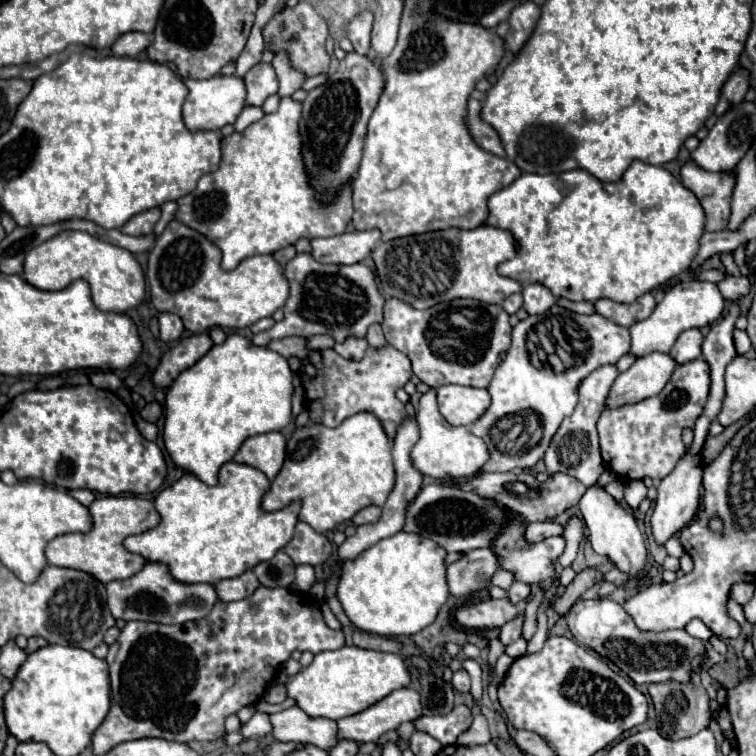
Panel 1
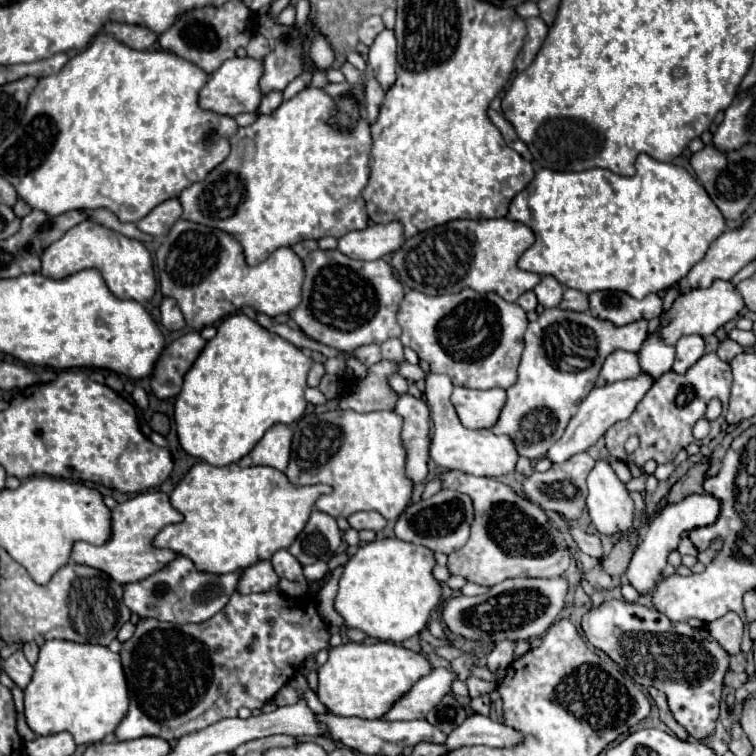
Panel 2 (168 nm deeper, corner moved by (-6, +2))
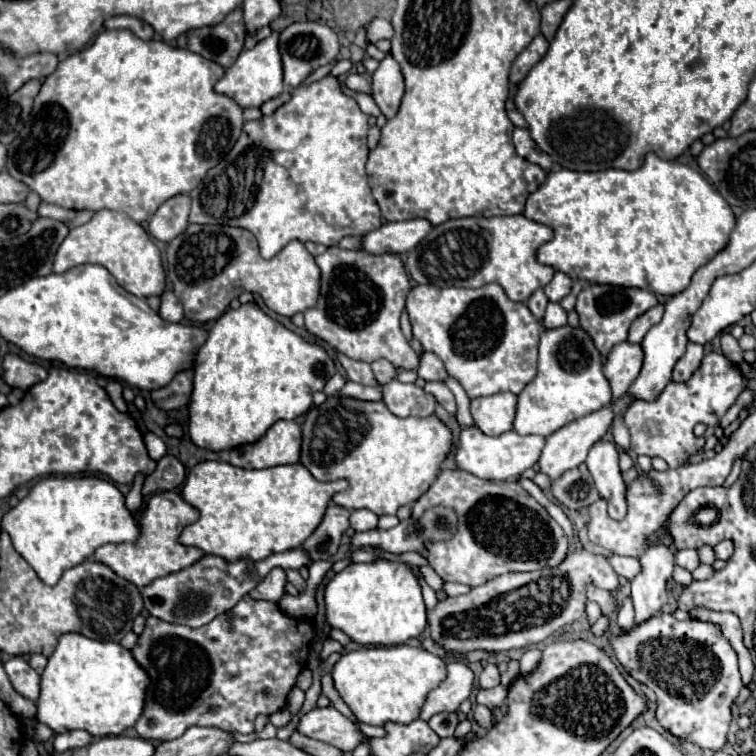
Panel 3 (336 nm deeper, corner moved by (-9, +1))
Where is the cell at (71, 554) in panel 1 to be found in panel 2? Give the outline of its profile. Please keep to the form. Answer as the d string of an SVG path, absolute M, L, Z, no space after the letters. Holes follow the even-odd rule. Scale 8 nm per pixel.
M165 492L137 494L131 500L117 504L117 508L113 510L113 534L107 544L93 546L89 542L77 542L73 546L71 558L77 564L85 564L85 566L107 572L119 584L131 584L131 582L145 580L147 576L155 574L157 570L167 566L171 560L175 560L177 554L173 550L159 550L151 542L165 526L177 524L181 520L183 520L183 514L171 506L169 496Z

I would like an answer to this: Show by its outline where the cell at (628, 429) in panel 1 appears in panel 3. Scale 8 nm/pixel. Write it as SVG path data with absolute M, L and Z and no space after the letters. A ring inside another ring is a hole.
M708 353L688 381L684 383L670 381L654 401L636 399L628 407L628 411L624 413L624 423L632 439L630 449L636 455L662 457L670 467L684 465L688 455L702 449L706 437L714 435L718 421L734 405L738 393L742 391L742 385L744 385L742 373L734 363L730 363L722 353ZM664 423L670 423L670 439L666 439ZM696 423L706 425L706 433L702 437L696 437L692 431Z

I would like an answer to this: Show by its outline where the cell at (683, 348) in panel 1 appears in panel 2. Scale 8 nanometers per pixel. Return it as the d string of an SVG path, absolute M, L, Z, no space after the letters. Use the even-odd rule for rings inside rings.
M683 336L675 344L677 356L673 364L673 372L685 374L703 354L705 354L705 342L701 336Z

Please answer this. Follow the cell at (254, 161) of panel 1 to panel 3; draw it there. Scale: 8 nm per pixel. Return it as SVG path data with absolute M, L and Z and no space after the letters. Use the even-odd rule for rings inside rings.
M324 77L308 87L296 87L292 91L292 99L288 103L284 103L282 107L278 107L270 117L262 117L258 121L248 121L242 127L242 135L236 141L236 145L232 147L232 151L226 155L226 159L222 159L222 163L218 163L214 169L210 169L206 173L206 177L198 183L198 187L194 187L190 191L190 199L192 199L192 209L190 209L190 223L218 223L218 225L232 225L232 227L242 227L246 231L250 231L260 247L260 255L264 259L272 259L286 243L290 241L314 241L314 243L322 243L326 247L336 245L342 237L350 237L350 235L364 235L372 229L378 229L382 225L382 217L380 217L380 209L372 197L372 191L368 187L368 175L366 175L366 159L368 159L368 115L364 115L358 107L358 103L344 95L338 87L338 79L336 77Z

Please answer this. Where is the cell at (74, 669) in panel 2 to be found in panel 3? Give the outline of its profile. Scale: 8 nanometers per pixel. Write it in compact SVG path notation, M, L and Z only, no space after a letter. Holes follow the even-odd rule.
M66 633L60 637L42 673L36 719L54 733L84 729L92 737L120 735L140 717L146 685L146 671L120 643L94 641L80 633Z

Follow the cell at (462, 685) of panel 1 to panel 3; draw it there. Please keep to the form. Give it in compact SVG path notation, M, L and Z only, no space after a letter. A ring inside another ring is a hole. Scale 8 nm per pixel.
M498 685L498 687L492 687L492 689L480 689L478 691L478 703L486 705L490 709L500 707L504 699L506 699L506 687L504 685Z

